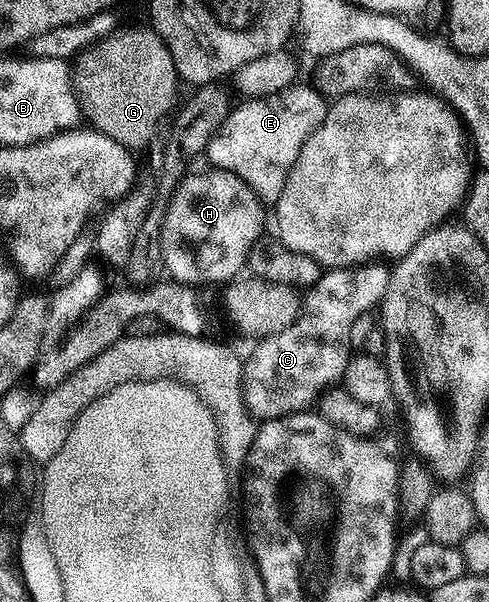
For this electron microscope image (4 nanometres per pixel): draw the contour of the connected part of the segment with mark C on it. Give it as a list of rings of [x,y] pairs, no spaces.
[[[373,260],[359,266],[347,268],[328,268],[321,273],[319,280],[307,287],[302,298],[300,315],[290,328],[261,338],[255,343],[252,355],[244,362],[244,403],[248,405],[252,417],[257,420],[281,418],[287,414],[299,414],[307,411],[308,406],[323,393],[323,390],[339,383],[353,349],[350,344],[350,328],[358,316],[375,311],[384,301],[384,293],[390,284],[390,270],[387,265]]]

